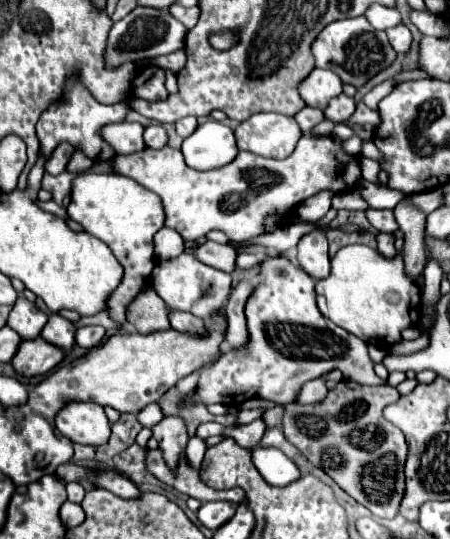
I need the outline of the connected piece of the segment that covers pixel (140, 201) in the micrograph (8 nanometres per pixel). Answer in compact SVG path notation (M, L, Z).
M81 173L73 179L71 203L67 205L67 215L73 221L81 223L87 233L105 241L111 247L113 255L123 263L125 277L115 295L109 297L107 305L111 317L123 325L127 301L131 301L131 297L135 297L139 289L143 289L155 267L153 235L165 223L165 211L163 203L159 201L159 195L151 193L149 189L143 189L137 181L119 173L107 173L107 175Z

